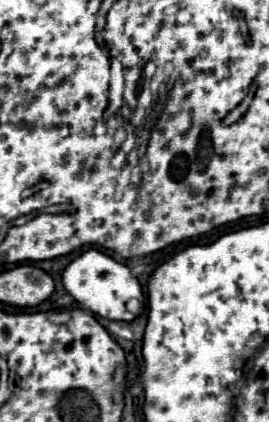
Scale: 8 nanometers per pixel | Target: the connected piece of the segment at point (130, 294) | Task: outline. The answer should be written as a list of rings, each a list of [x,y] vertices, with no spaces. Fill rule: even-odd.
[[[90,248],[86,252],[82,252],[78,258],[74,258],[62,272],[62,284],[66,288],[66,292],[80,304],[84,306],[84,310],[108,318],[108,320],[124,320],[130,322],[136,316],[132,312],[126,310],[126,302],[136,298],[142,300],[142,286],[140,282],[132,276],[132,272],[128,270],[128,266],[116,262],[114,258],[110,258],[108,254]]]

